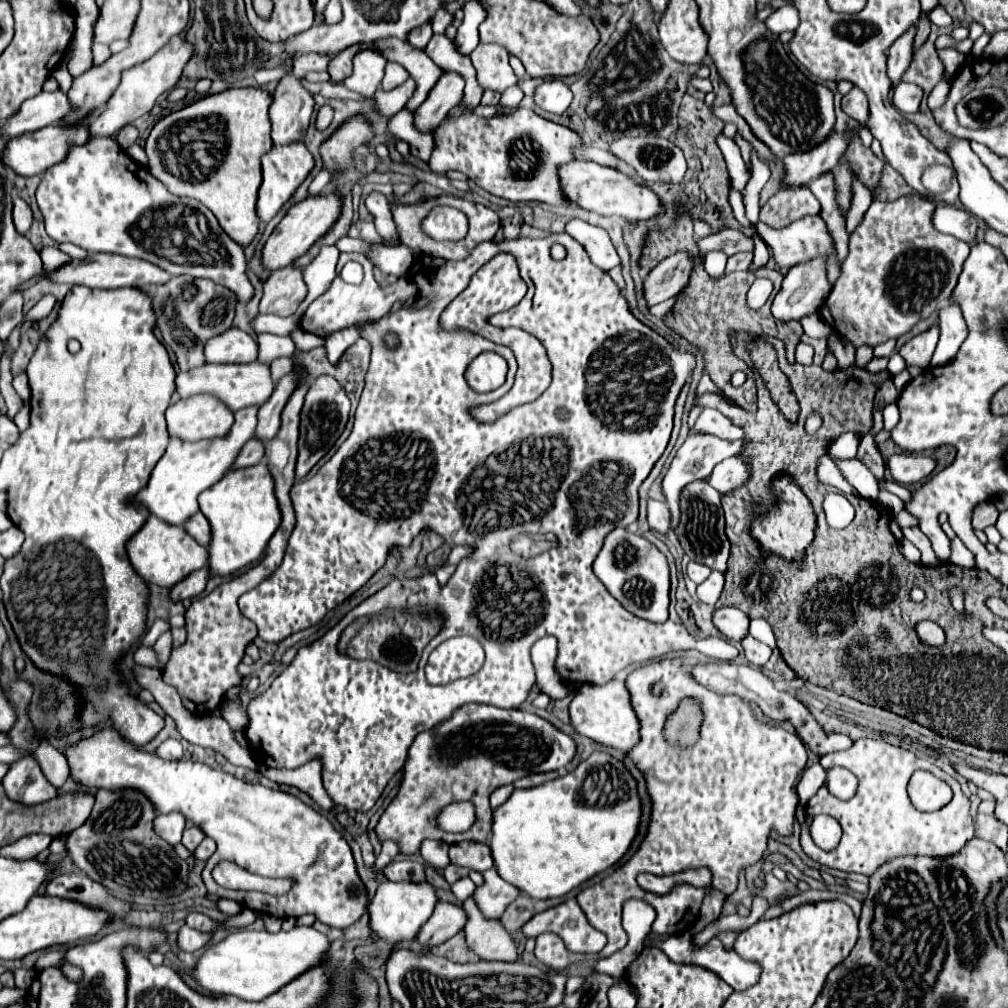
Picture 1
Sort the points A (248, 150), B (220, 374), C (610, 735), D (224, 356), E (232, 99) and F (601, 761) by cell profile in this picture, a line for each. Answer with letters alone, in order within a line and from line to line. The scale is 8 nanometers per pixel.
A E
B
C
D
F

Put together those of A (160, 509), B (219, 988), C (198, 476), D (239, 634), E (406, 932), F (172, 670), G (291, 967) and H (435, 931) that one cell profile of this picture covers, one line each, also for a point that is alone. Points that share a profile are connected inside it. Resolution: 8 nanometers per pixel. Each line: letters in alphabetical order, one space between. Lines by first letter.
A C
B G
D F
E
H

